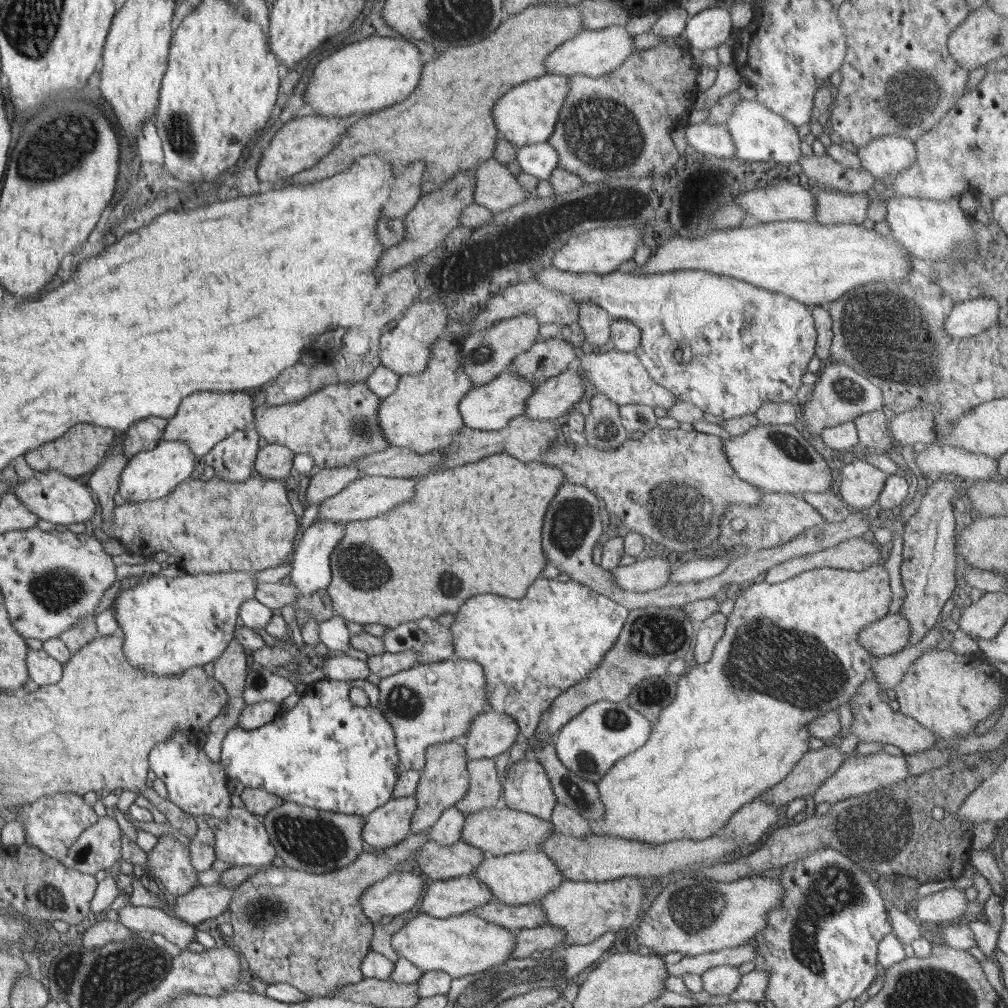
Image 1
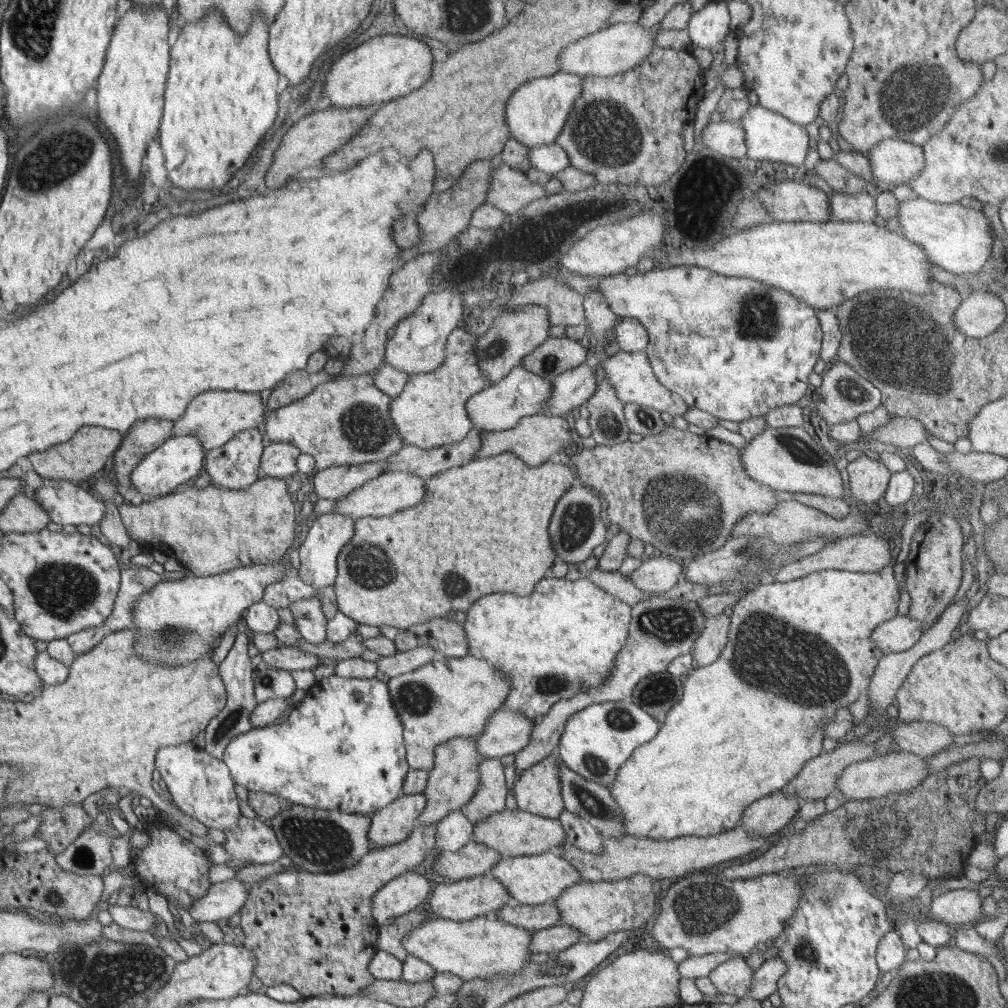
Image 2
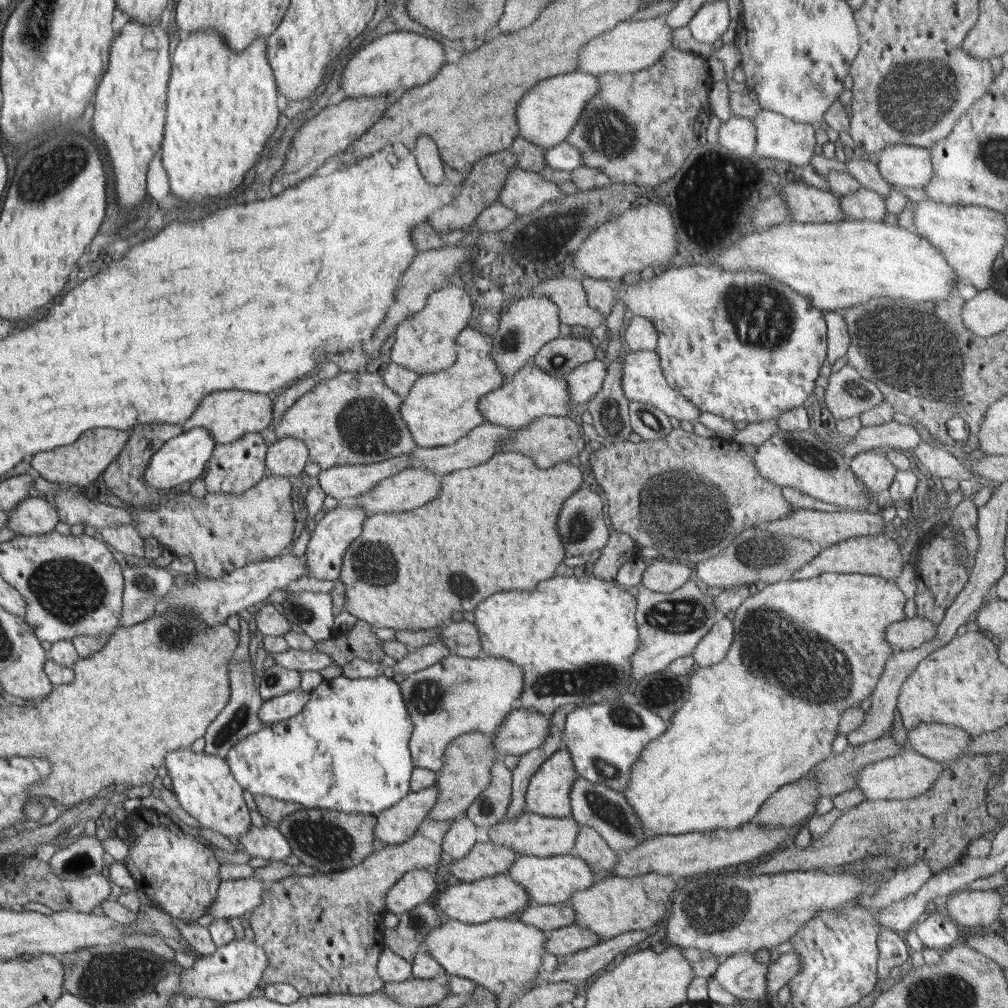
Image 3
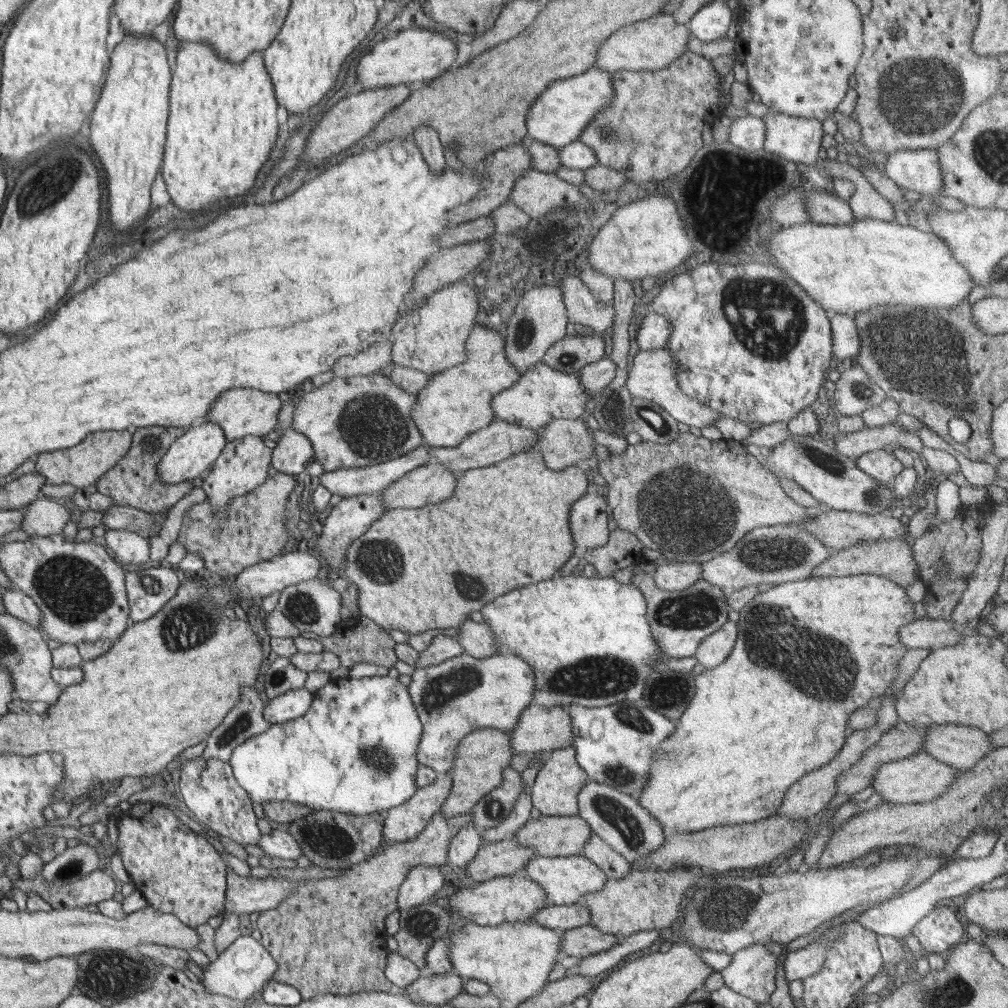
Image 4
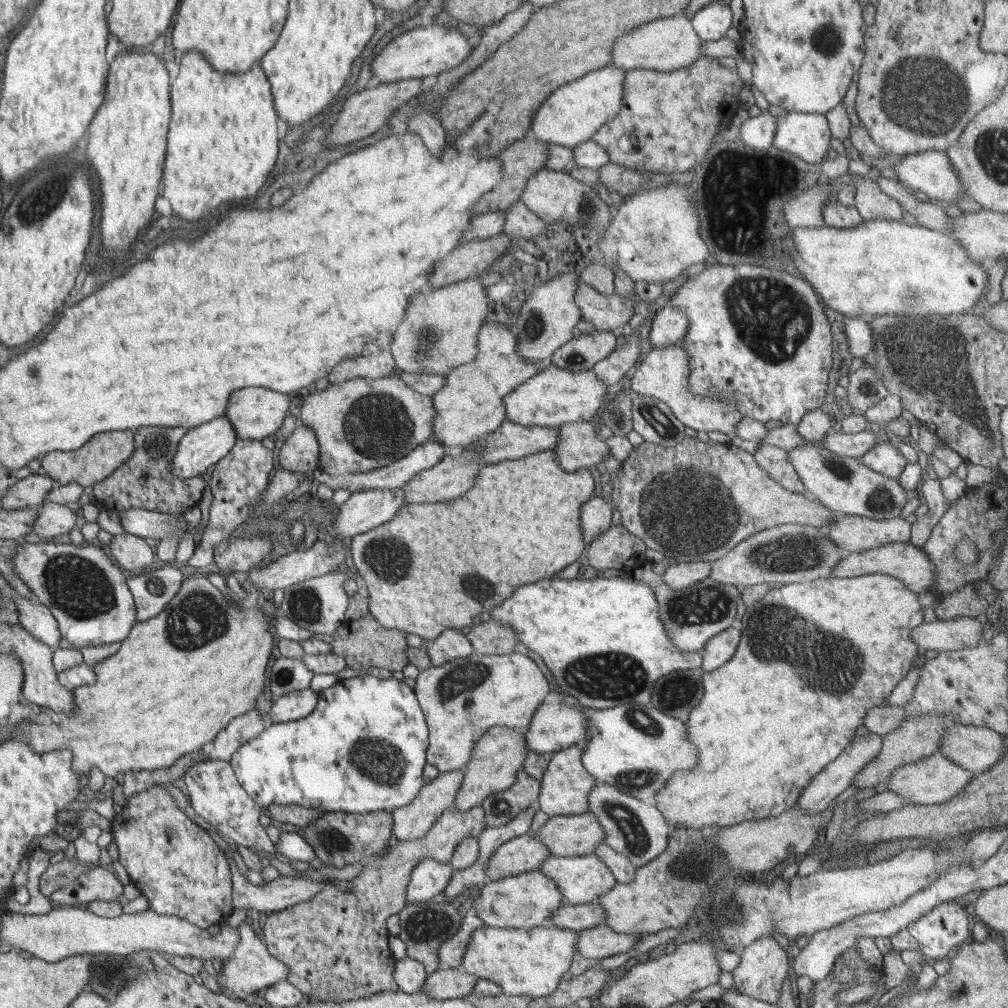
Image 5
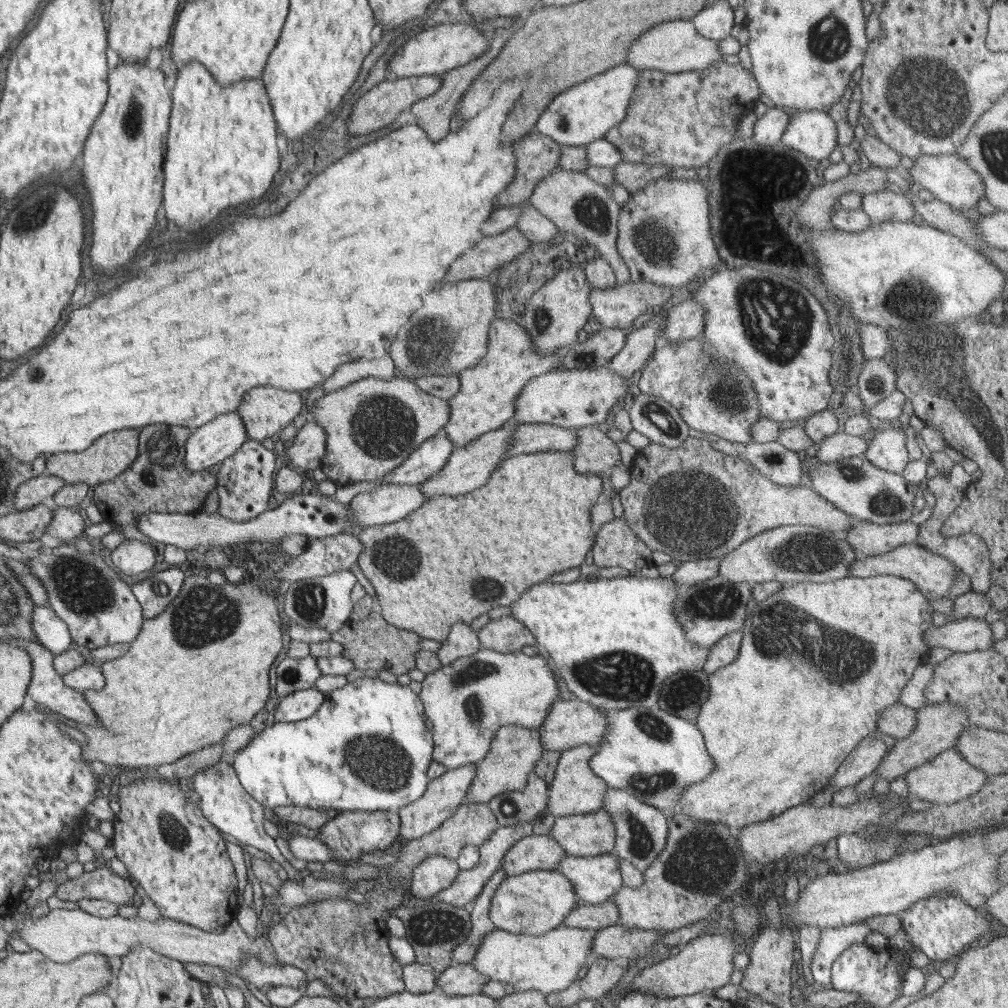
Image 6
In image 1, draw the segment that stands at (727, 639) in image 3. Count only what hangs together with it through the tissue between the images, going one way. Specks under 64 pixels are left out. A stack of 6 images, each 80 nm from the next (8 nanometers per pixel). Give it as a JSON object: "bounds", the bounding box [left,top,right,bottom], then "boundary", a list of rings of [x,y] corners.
{"bounds":[694,611,727,663],"boundary":[[[719,611],[697,626],[694,658],[698,663],[708,662],[712,658],[714,647],[724,635],[726,622],[727,617]]]}

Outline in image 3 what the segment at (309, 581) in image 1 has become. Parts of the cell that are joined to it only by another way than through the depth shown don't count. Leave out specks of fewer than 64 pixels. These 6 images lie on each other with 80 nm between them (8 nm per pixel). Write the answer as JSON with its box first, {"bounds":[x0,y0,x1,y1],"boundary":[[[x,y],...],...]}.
{"bounds":[304,503,370,581],"boundary":[[[356,503],[350,506],[338,505],[318,522],[311,531],[311,537],[305,550],[304,558],[308,563],[308,577],[323,581],[334,581],[341,577],[342,559],[350,545],[363,532],[363,524],[370,514]]]}

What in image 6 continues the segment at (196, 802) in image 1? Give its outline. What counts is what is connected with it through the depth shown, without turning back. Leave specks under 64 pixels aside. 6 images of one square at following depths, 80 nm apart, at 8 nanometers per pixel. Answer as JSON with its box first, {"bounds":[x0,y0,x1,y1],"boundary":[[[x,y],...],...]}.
{"bounds":[192,759,304,883],"boundary":[[[221,759],[216,765],[205,768],[202,772],[197,772],[192,778],[192,787],[200,796],[201,811],[210,822],[214,823],[222,832],[234,836],[238,842],[246,844],[249,849],[257,852],[264,852],[276,862],[282,862],[286,866],[287,878],[291,881],[300,883],[304,880],[302,871],[295,869],[281,854],[279,848],[275,844],[275,840],[264,831],[264,809],[262,803],[253,797],[241,785],[240,779],[237,777],[237,771],[233,770],[233,766],[229,759]]]}

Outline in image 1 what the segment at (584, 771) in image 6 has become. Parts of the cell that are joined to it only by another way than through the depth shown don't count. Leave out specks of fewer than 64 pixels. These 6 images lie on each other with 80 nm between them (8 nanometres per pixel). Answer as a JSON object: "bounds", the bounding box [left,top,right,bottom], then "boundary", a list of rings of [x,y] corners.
{"bounds":[501,757,557,820],"boundary":[[[529,757],[514,763],[508,771],[501,792],[501,806],[551,820],[557,798],[546,769]]]}

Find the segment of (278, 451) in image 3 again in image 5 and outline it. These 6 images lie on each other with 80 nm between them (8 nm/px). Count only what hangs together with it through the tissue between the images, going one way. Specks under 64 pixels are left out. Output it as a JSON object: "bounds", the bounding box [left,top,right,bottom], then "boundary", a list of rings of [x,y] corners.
{"bounds":[280,427,319,473],"boundary":[[[297,427],[280,448],[280,466],[295,473],[315,471],[319,466],[319,442],[315,430]]]}

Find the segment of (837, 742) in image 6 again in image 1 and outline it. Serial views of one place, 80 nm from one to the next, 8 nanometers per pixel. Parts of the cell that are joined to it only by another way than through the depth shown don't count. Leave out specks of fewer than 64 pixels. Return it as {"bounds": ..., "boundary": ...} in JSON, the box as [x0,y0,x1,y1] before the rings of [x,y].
{"bounds":[590,564,892,844],"boundary":[[[885,564],[875,565],[862,571],[850,571],[845,569],[832,569],[825,567],[806,571],[794,578],[777,584],[766,582],[751,582],[741,587],[734,597],[734,610],[727,617],[726,629],[722,639],[718,641],[712,658],[696,667],[688,669],[680,676],[677,682],[677,692],[674,701],[664,707],[660,717],[653,723],[651,735],[648,740],[638,747],[632,754],[618,760],[612,765],[606,776],[596,782],[603,803],[605,814],[601,820],[590,821],[591,830],[600,830],[606,835],[622,837],[624,840],[638,840],[646,844],[664,844],[676,840],[705,840],[705,838],[718,834],[725,824],[745,804],[760,798],[767,790],[782,782],[790,771],[797,766],[798,761],[809,751],[808,741],[811,734],[807,726],[818,716],[826,715],[839,706],[850,702],[850,697],[856,695],[858,687],[865,681],[871,672],[876,656],[866,648],[860,646],[858,633],[866,629],[878,620],[882,620],[889,613],[892,602],[892,590],[890,589],[890,576]]]}

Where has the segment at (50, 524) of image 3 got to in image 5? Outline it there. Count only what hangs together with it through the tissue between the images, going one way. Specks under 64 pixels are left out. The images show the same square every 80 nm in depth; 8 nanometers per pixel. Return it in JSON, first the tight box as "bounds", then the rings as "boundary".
{"bounds":[33,499,78,539],"boundary":[[[48,499],[38,507],[39,517],[33,524],[33,531],[45,538],[62,536],[67,539],[78,520],[73,507],[56,504]]]}

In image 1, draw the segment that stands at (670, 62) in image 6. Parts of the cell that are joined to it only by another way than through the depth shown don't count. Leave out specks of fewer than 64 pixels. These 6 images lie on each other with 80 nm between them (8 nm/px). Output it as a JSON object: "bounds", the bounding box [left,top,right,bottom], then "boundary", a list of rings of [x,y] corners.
{"bounds":[542,24,635,78],"boundary":[[[614,24],[596,30],[582,30],[574,38],[553,50],[542,64],[547,70],[545,74],[552,73],[566,75],[566,77],[586,75],[586,77],[598,78],[616,70],[635,51],[634,37],[628,33],[626,25]]]}

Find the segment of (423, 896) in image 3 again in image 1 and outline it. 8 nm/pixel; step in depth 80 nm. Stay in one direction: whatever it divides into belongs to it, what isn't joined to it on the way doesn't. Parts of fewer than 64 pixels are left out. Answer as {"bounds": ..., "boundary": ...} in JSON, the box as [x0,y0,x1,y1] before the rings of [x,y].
{"bounds":[361,869,424,922],"boundary":[[[401,869],[389,874],[386,878],[375,882],[370,888],[365,890],[361,896],[361,905],[366,916],[374,919],[374,922],[380,921],[383,916],[398,916],[402,913],[408,913],[414,909],[414,904],[422,898],[424,892],[424,880],[420,876],[414,876],[408,869]]]}

